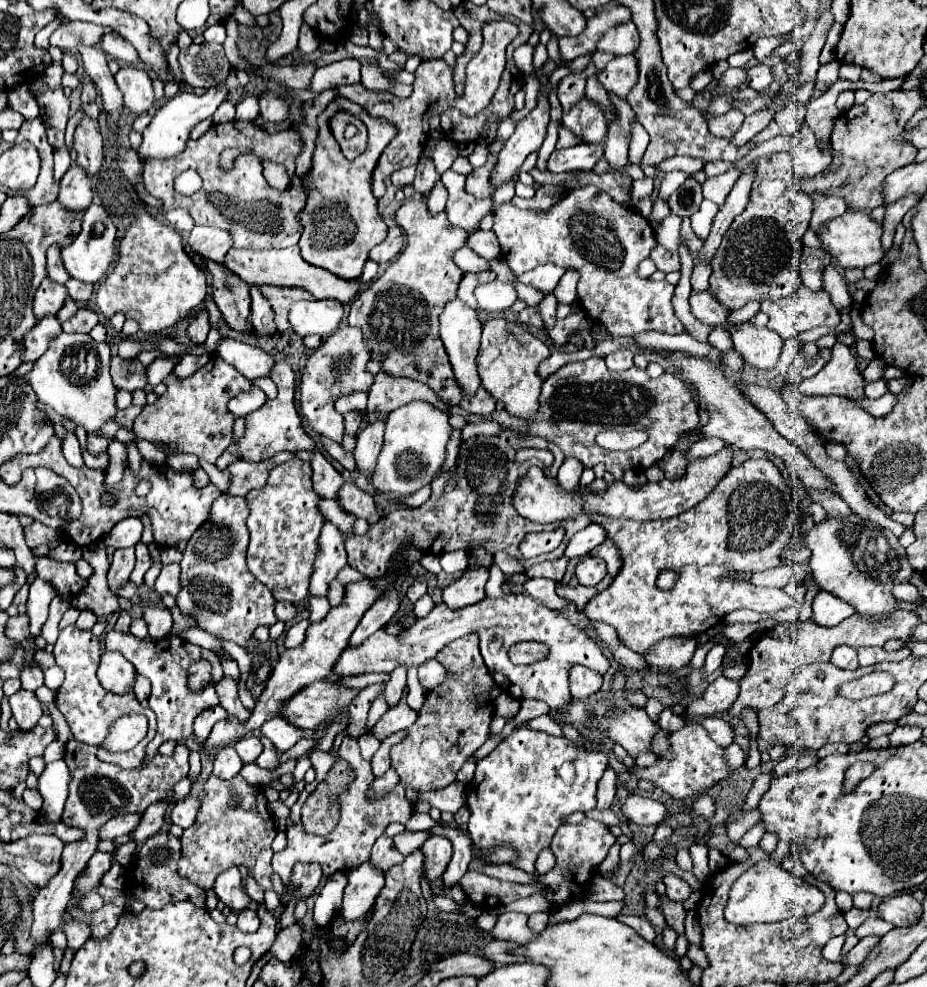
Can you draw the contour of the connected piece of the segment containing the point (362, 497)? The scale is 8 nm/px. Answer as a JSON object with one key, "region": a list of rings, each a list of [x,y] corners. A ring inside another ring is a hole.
{"region":[[[345,483],[345,485],[339,489],[335,501],[337,501],[337,503],[341,505],[341,509],[343,509],[345,513],[349,513],[349,515],[367,519],[369,523],[377,523],[377,521],[379,521],[373,495],[367,493],[367,491],[361,491],[355,483]]]}

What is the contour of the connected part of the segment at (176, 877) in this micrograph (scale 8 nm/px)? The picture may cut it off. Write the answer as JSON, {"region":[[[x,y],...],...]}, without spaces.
{"region":[[[157,833],[149,837],[137,853],[135,869],[131,869],[129,873],[129,887],[137,887],[133,889],[133,897],[143,901],[151,909],[161,909],[163,905],[177,901],[191,901],[195,907],[205,907],[205,891],[177,873],[179,857],[181,841],[177,837],[173,837],[171,833]]]}

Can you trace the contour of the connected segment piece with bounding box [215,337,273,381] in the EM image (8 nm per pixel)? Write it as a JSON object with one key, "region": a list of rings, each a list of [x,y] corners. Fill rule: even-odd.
{"region":[[[229,337],[221,339],[217,343],[215,351],[217,351],[217,355],[221,355],[221,359],[225,359],[225,363],[231,363],[249,381],[267,377],[273,367],[273,357],[269,353],[265,353],[263,349],[253,347],[253,345],[233,341]]]}

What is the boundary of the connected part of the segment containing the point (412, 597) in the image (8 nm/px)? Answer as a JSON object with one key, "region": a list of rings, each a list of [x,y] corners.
{"region":[[[415,581],[409,589],[407,589],[407,597],[411,603],[415,603],[423,593],[427,593],[427,583],[425,581]]]}

